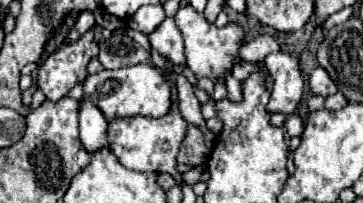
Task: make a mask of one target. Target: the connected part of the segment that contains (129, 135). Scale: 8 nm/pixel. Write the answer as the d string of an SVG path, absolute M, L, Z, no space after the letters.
M176 84L171 87L171 101L174 102L167 115L163 117L129 117L119 119L115 123L109 123L109 147L119 157L121 165L133 171L155 171L155 173L169 173L175 177L175 181L181 185L181 173L177 169L171 169L171 163L175 163L175 157L179 153L181 141L187 133L187 121L183 121L175 100L178 98Z

